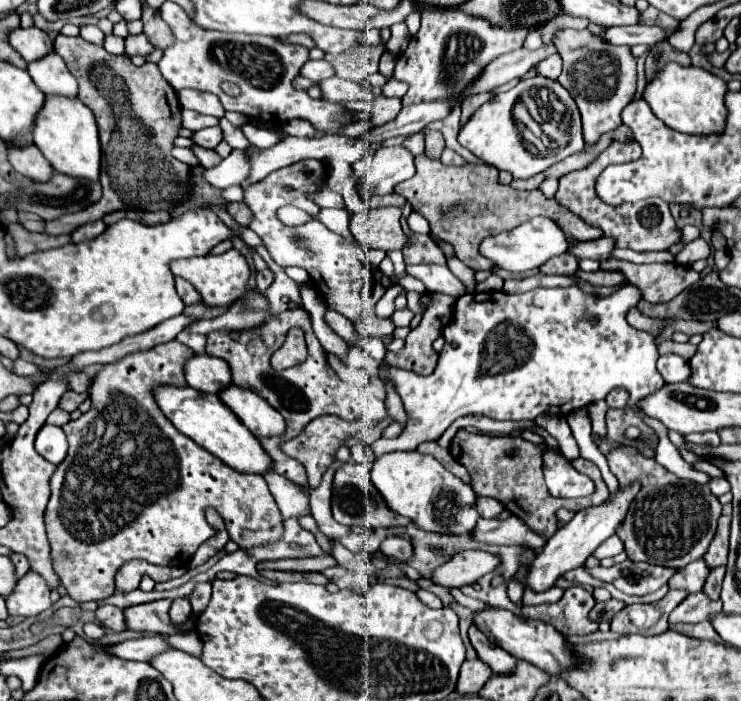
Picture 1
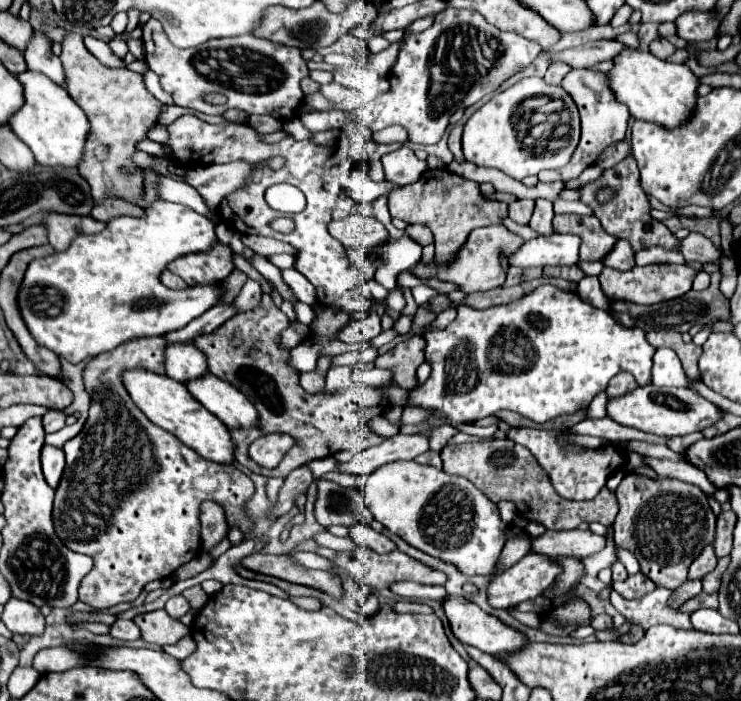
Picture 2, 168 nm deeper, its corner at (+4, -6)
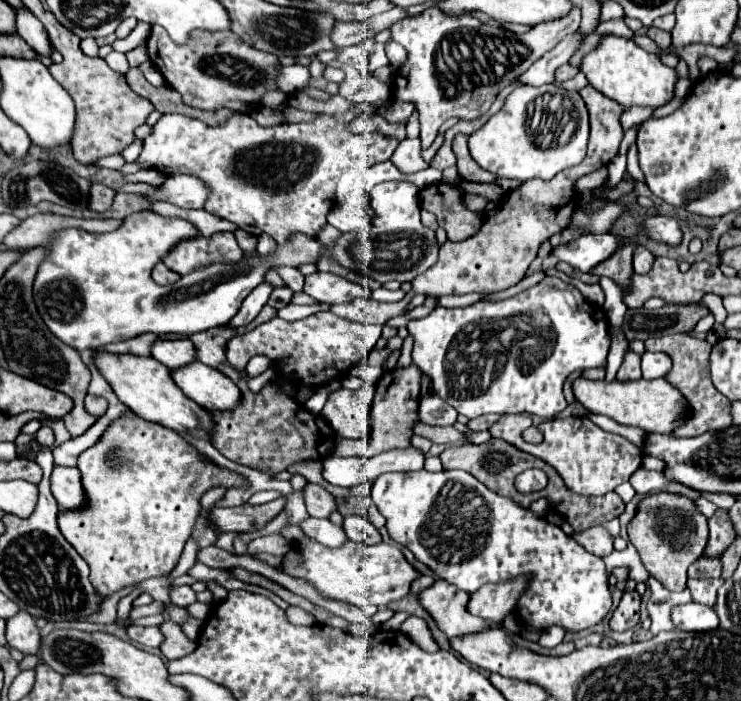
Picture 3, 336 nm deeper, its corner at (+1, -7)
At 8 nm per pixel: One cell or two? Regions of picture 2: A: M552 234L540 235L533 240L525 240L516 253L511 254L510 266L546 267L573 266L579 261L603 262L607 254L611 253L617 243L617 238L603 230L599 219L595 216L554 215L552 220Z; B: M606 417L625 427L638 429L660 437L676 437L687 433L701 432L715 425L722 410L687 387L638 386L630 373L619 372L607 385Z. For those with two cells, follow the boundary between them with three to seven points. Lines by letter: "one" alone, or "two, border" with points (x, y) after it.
A: two, border (553, 233), (576, 234), (581, 239), (579, 245), (580, 260)
B: two, border (637, 386), (624, 394), (608, 398)

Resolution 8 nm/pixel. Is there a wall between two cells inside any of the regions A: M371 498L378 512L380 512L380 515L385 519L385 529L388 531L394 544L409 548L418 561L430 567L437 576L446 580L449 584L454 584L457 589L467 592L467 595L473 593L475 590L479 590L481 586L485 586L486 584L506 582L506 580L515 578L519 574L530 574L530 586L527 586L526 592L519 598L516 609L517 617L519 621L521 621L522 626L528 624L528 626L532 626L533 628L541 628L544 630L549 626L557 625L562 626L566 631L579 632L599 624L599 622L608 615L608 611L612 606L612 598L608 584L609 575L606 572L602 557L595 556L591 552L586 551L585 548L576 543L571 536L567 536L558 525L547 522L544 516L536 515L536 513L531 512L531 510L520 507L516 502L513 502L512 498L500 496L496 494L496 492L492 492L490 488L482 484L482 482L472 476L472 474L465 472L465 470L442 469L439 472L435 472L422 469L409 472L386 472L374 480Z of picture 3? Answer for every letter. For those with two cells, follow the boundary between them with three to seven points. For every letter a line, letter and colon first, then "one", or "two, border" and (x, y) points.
A: one

